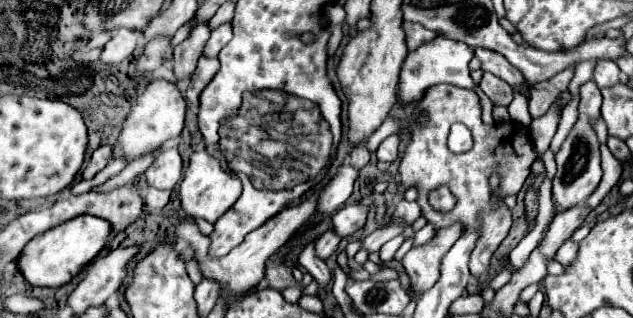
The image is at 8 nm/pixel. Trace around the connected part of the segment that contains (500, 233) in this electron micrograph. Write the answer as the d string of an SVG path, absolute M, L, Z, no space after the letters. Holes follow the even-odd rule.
M448 84L432 86L424 94L424 98L420 100L418 108L414 110L414 116L412 116L412 138L406 146L402 162L400 162L400 184L406 186L406 188L408 186L418 188L418 194L420 194L418 204L422 206L422 216L426 220L430 220L436 228L450 226L452 222L462 222L464 228L468 228L468 226L474 226L474 222L482 216L484 226L482 226L480 238L476 242L476 250L472 250L472 258L470 258L470 274L474 278L480 278L480 276L486 274L492 254L496 252L496 248L506 238L506 234L512 226L510 210L502 202L502 198L508 196L508 194L518 194L520 192L520 188L524 186L524 182L530 174L530 166L536 160L536 148L530 140L528 128L516 126L514 122L484 126L482 118L480 118L482 116L482 106L480 106L478 94L472 92L472 90L460 90L456 86L448 86ZM420 110L424 110L428 114L428 124L424 128L414 126L414 116ZM454 122L462 122L472 132L474 146L472 146L472 150L468 150L464 154L454 154L446 146L446 138L448 138L450 126ZM492 172L502 174L502 184L500 184L500 190L498 190L498 204L500 204L498 210L494 210L490 206L488 176ZM444 184L450 188L450 192L456 198L456 206L448 212L436 210L428 202L430 192L444 186Z

